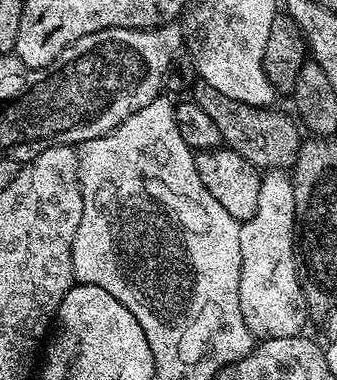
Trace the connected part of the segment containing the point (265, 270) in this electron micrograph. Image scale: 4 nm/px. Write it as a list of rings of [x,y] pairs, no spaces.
[[[271,169],[262,176],[263,184],[261,193],[257,197],[257,211],[253,217],[242,220],[241,223],[241,317],[245,317],[245,325],[249,325],[251,334],[260,340],[276,339],[277,337],[293,337],[304,330],[303,326],[307,323],[307,298],[303,292],[303,286],[299,284],[300,268],[297,266],[297,232],[295,230],[295,184],[292,176],[283,169]]]

